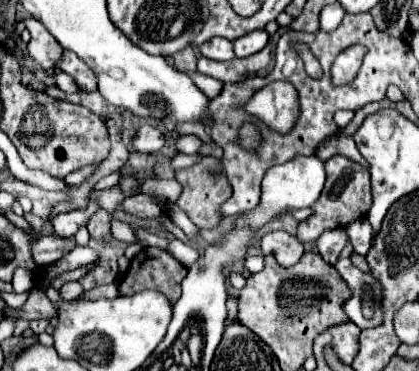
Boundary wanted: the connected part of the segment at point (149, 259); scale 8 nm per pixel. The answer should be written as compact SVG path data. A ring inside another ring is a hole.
M145 247L131 259L131 269L119 283L119 295L135 295L143 289L155 289L163 293L173 305L181 293L181 281L187 275L171 253L157 247Z

